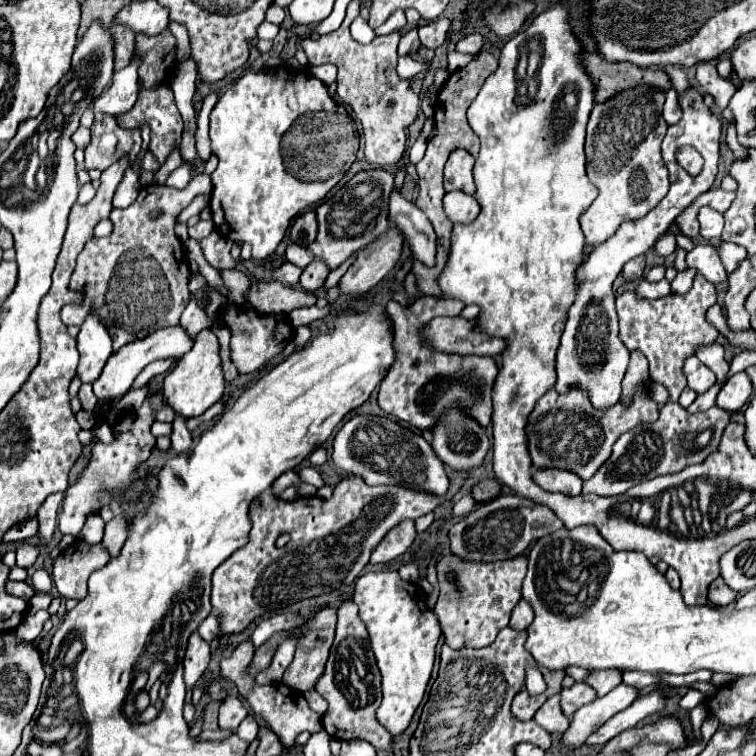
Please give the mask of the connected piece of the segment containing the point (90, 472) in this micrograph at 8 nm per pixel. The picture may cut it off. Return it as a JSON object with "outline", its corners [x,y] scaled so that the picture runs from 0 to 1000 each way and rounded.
{"outline":[[[193,528],[183,544],[164,546],[159,557],[148,562],[148,575],[151,575],[148,589],[124,583],[119,612],[111,618],[103,636],[93,642],[85,655],[85,663],[77,679],[77,700],[82,708],[103,710],[108,702],[108,694],[114,692],[114,684],[122,679],[130,679],[135,665],[143,663],[148,647],[167,647],[172,644],[175,636],[183,634],[188,612],[198,604],[206,589],[206,578],[198,573],[198,565],[204,557],[206,557],[206,541],[198,536],[198,528]]]}

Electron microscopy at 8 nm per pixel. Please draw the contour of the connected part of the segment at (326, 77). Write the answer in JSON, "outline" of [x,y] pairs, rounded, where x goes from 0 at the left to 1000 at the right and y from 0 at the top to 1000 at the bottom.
{"outline":[[[427,85],[423,87],[413,87],[410,90],[411,99],[423,104],[431,111],[444,107],[446,89],[440,85]]]}

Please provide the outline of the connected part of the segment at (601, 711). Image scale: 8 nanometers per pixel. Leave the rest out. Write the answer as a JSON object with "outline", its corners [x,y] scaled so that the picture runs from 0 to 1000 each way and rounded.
{"outline":[[[817,906],[799,922],[786,925],[783,930],[767,935],[754,956],[754,964],[746,970],[749,988],[770,988],[778,972],[783,972],[794,959],[799,959],[807,948],[825,940],[844,925],[844,911],[833,906]]]}

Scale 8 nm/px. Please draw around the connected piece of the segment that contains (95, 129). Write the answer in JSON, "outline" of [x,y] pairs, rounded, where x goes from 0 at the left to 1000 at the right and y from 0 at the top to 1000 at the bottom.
{"outline":[[[127,149],[127,160],[122,165],[122,189],[114,194],[114,226],[130,224],[138,226],[148,216],[161,208],[172,208],[172,218],[177,218],[188,194],[185,176],[167,176],[156,171],[156,163],[148,152]]]}

